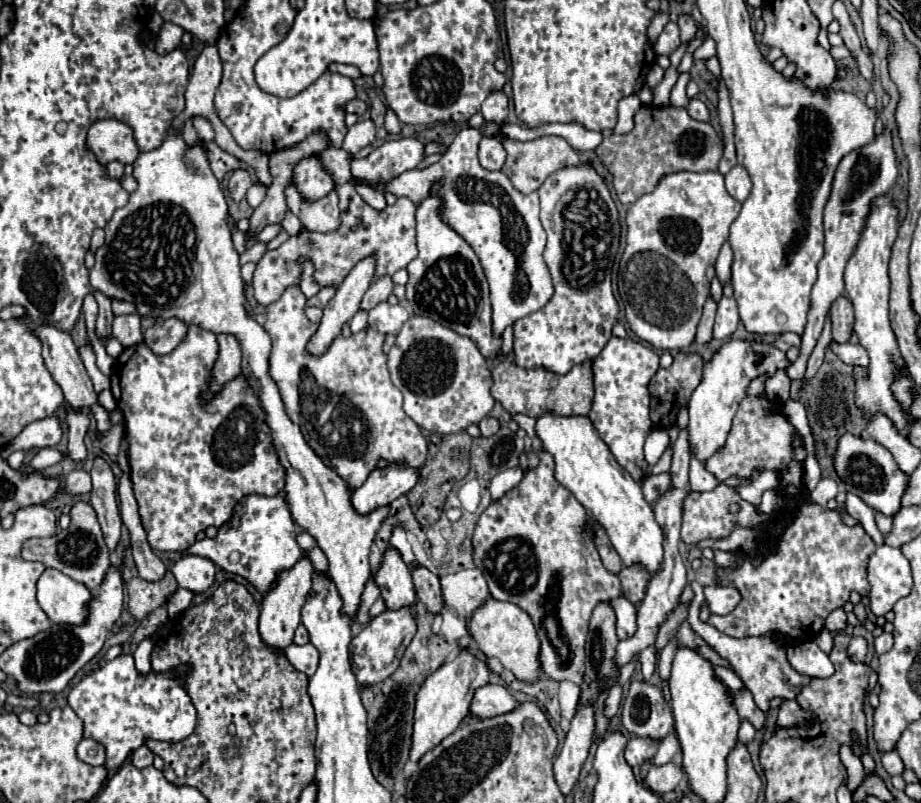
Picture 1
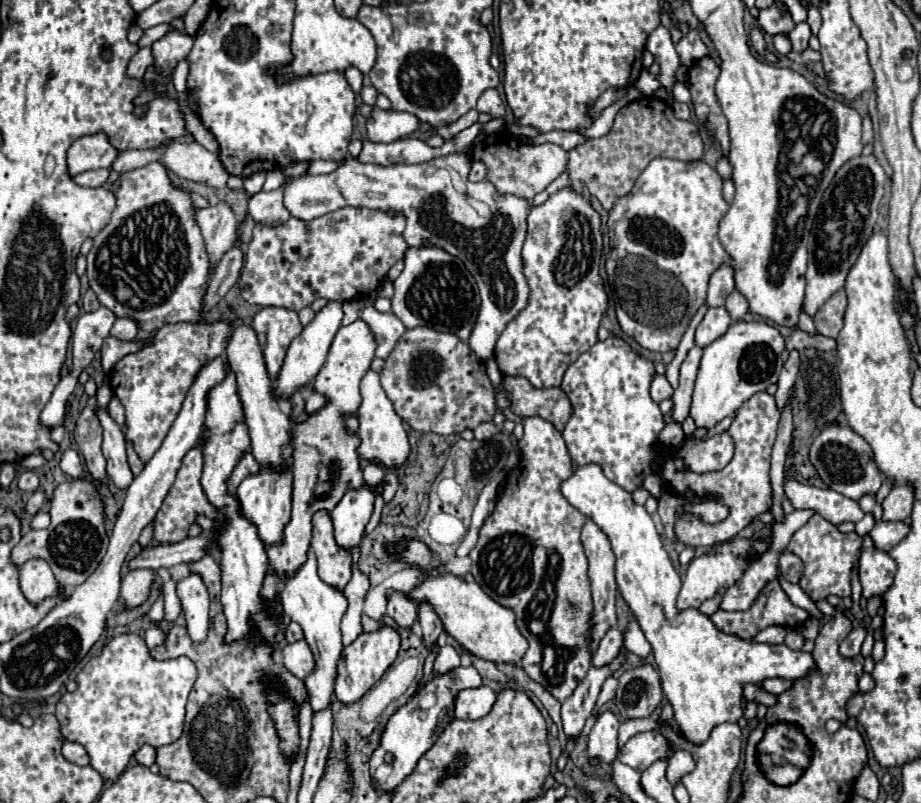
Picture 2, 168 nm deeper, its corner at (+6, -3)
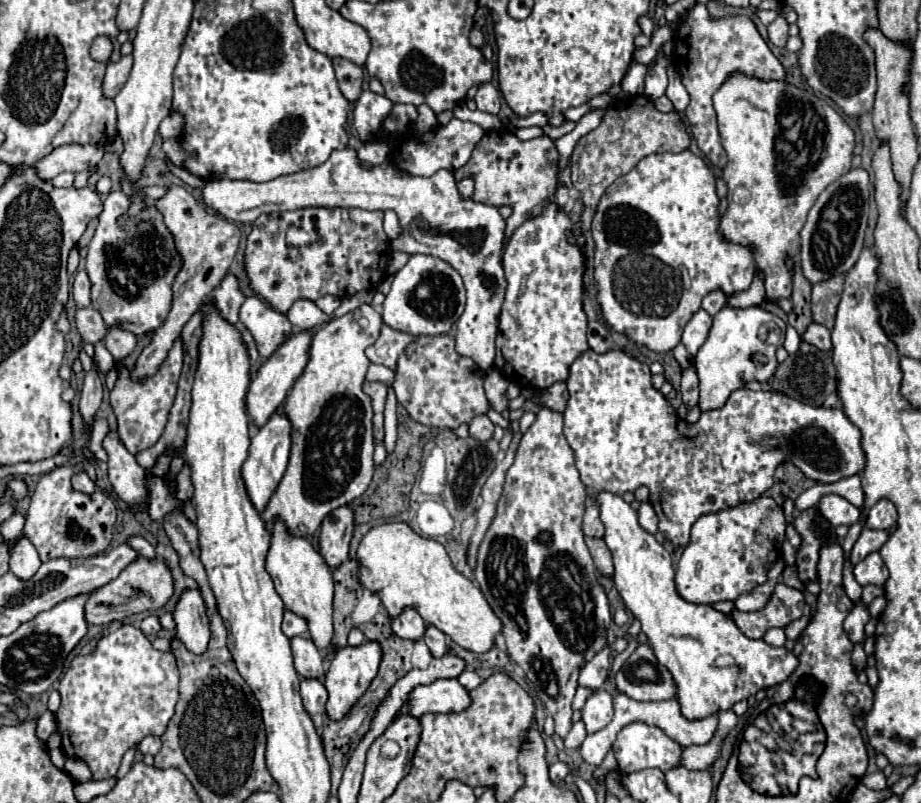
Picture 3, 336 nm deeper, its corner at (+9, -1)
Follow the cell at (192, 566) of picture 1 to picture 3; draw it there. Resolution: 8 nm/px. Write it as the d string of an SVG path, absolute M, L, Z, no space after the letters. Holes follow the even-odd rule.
M185 590L173 612L177 626L175 634L193 654L203 654L211 640L209 618L205 610L207 608L201 594L197 590Z

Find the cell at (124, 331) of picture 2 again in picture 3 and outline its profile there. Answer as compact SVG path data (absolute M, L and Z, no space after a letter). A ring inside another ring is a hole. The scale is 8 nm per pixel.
M113 328L105 336L105 348L111 352L117 364L135 350L135 344L137 344L137 338L131 332L125 332L121 328Z

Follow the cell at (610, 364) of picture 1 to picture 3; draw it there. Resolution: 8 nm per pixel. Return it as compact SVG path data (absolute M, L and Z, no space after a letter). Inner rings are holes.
M587 350L569 372L569 402L565 416L565 438L575 452L577 470L587 490L595 492L635 492L639 486L649 488L649 502L659 514L659 532L673 544L685 546L695 520L709 512L737 506L759 498L773 486L773 472L781 462L793 462L807 478L817 482L837 482L859 474L865 466L861 450L861 432L849 422L841 408L807 406L787 398L777 390L735 390L719 410L705 410L695 424L677 416L667 398L653 388L649 366L627 356L623 350L597 354Z

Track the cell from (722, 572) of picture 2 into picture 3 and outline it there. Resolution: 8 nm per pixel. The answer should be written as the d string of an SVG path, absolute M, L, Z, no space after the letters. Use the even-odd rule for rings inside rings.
M759 496L753 502L741 502L739 506L733 508L723 508L719 512L703 514L693 524L691 540L677 562L677 576L675 576L677 594L693 604L717 604L723 600L735 602L739 594L751 592L755 586L767 580L767 570L781 558L785 528L787 528L787 520L783 508L769 496Z

